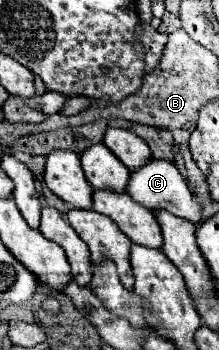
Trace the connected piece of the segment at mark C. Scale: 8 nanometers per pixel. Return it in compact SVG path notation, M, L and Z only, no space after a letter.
M150 158L138 170L132 170L130 172L130 180L126 184L126 192L134 200L144 204L144 208L148 208L148 210L164 208L164 210L172 212L174 216L180 216L180 218L186 218L186 220L192 220L192 222L198 222L202 218L200 208L198 208L192 192L186 186L186 180L180 176L180 172L174 168L174 164L168 162L168 160Z

